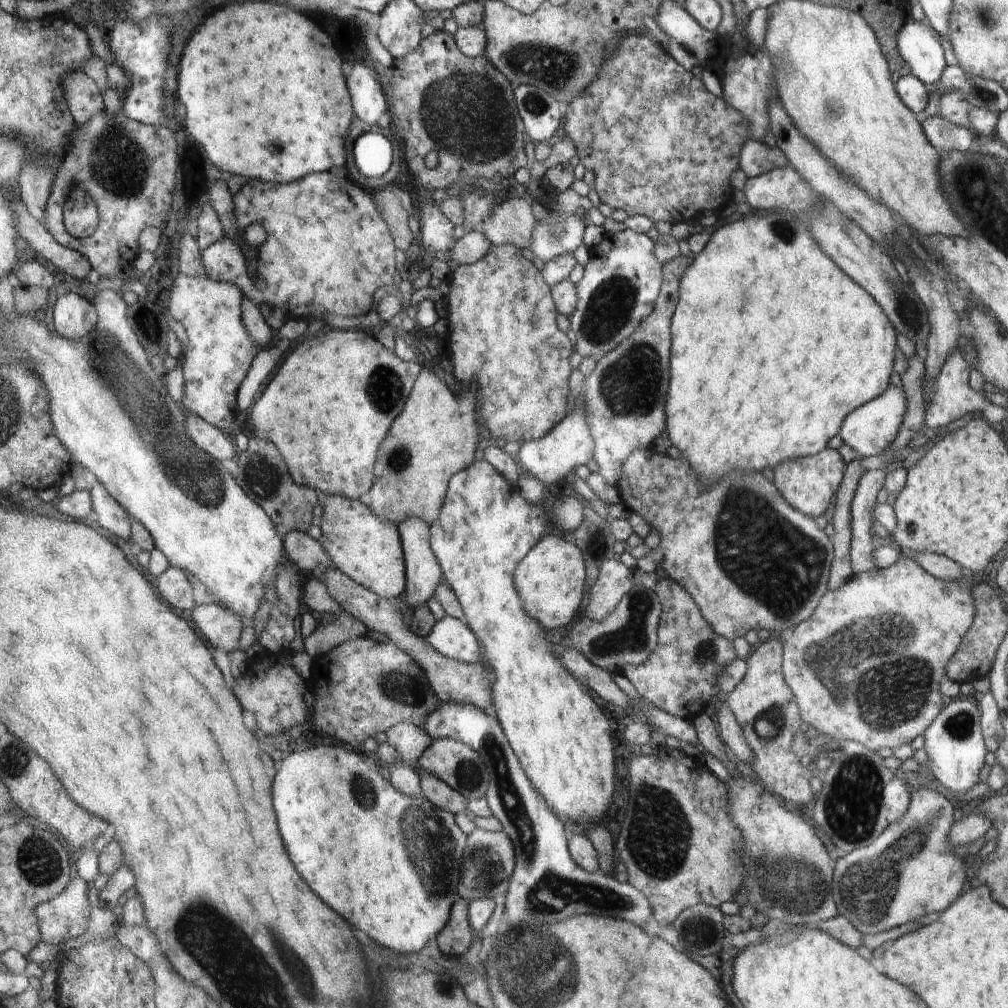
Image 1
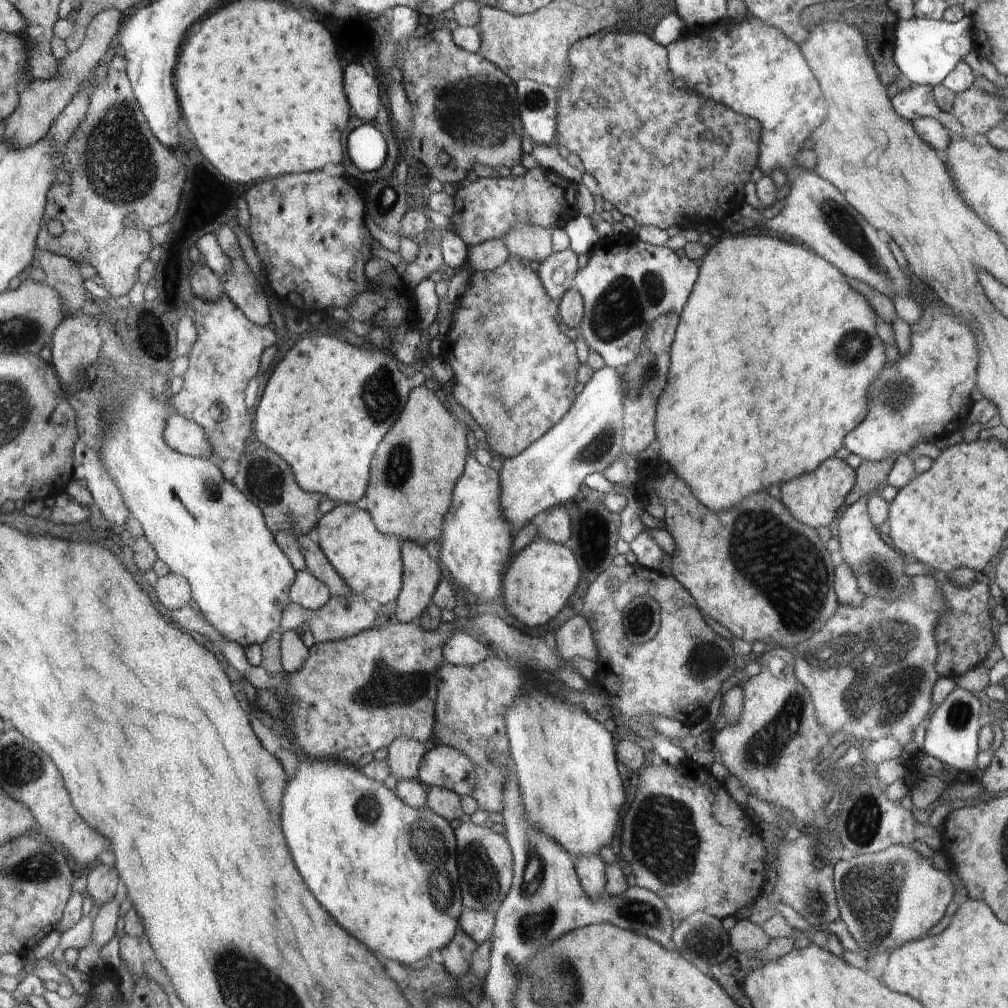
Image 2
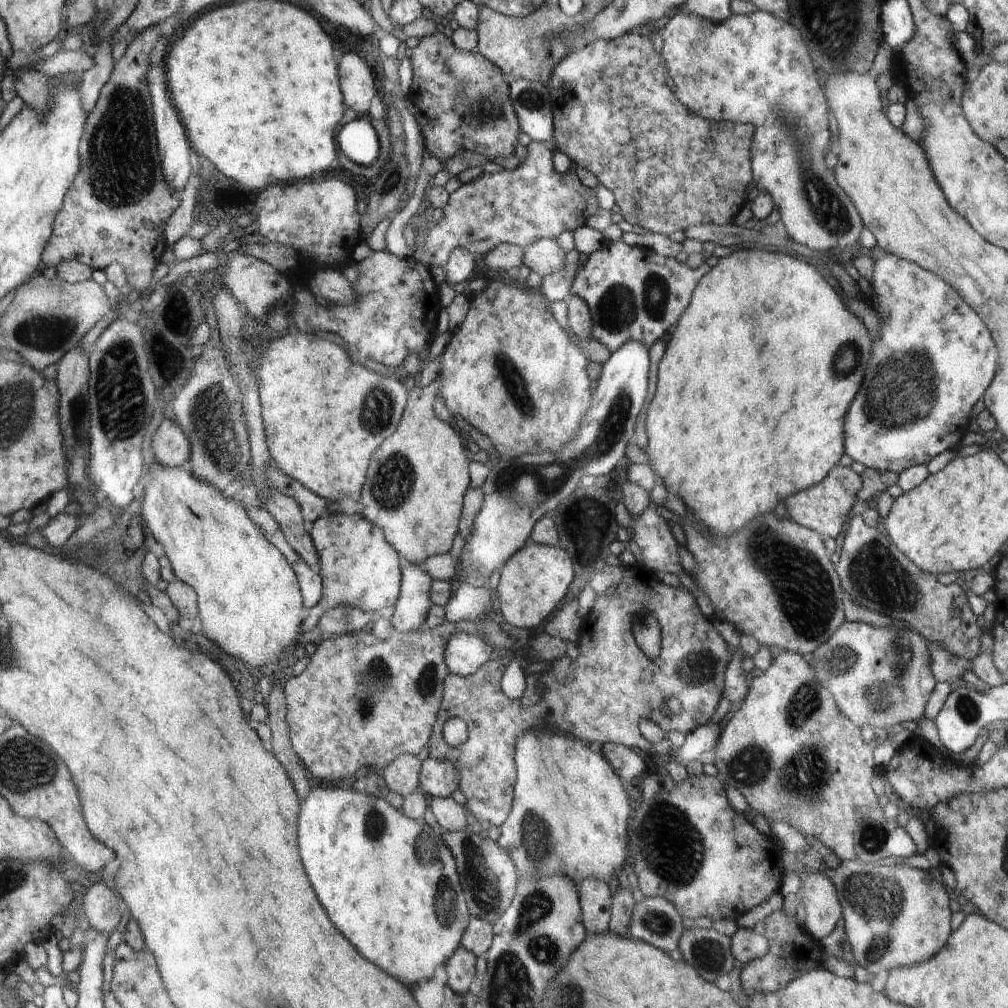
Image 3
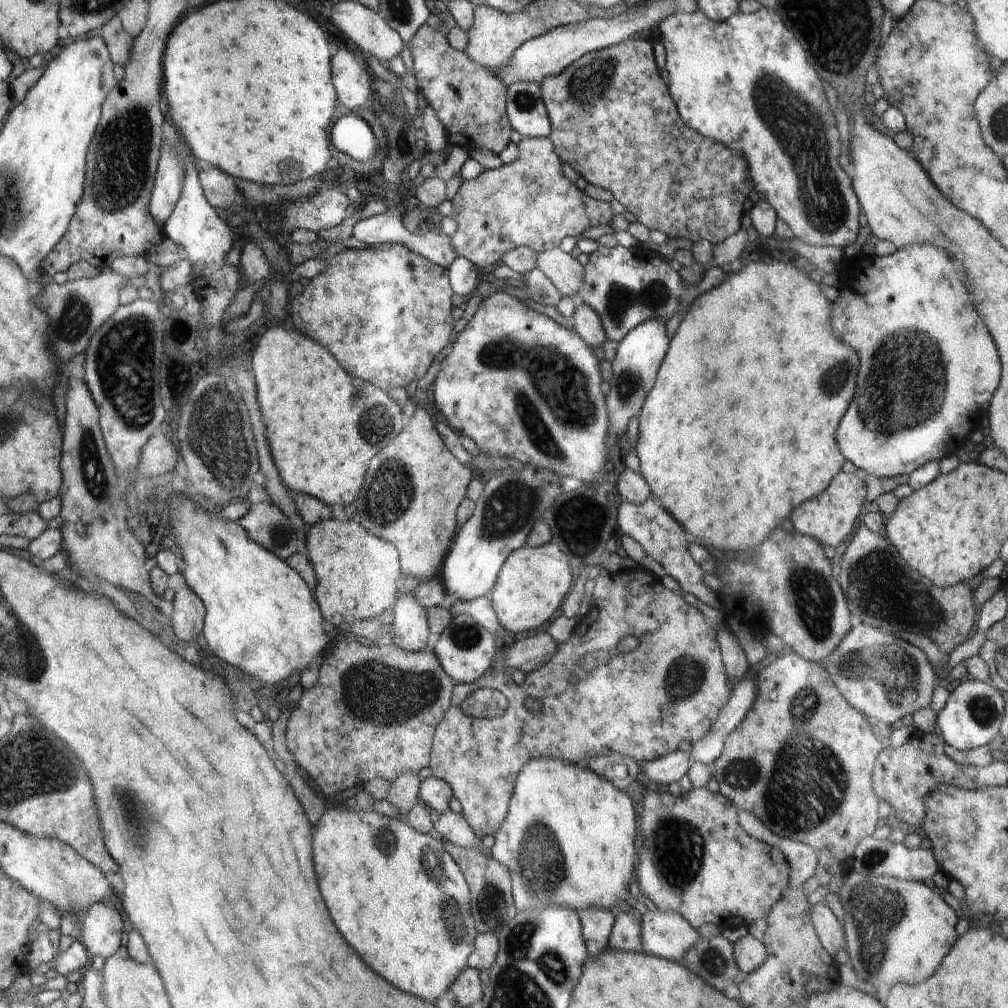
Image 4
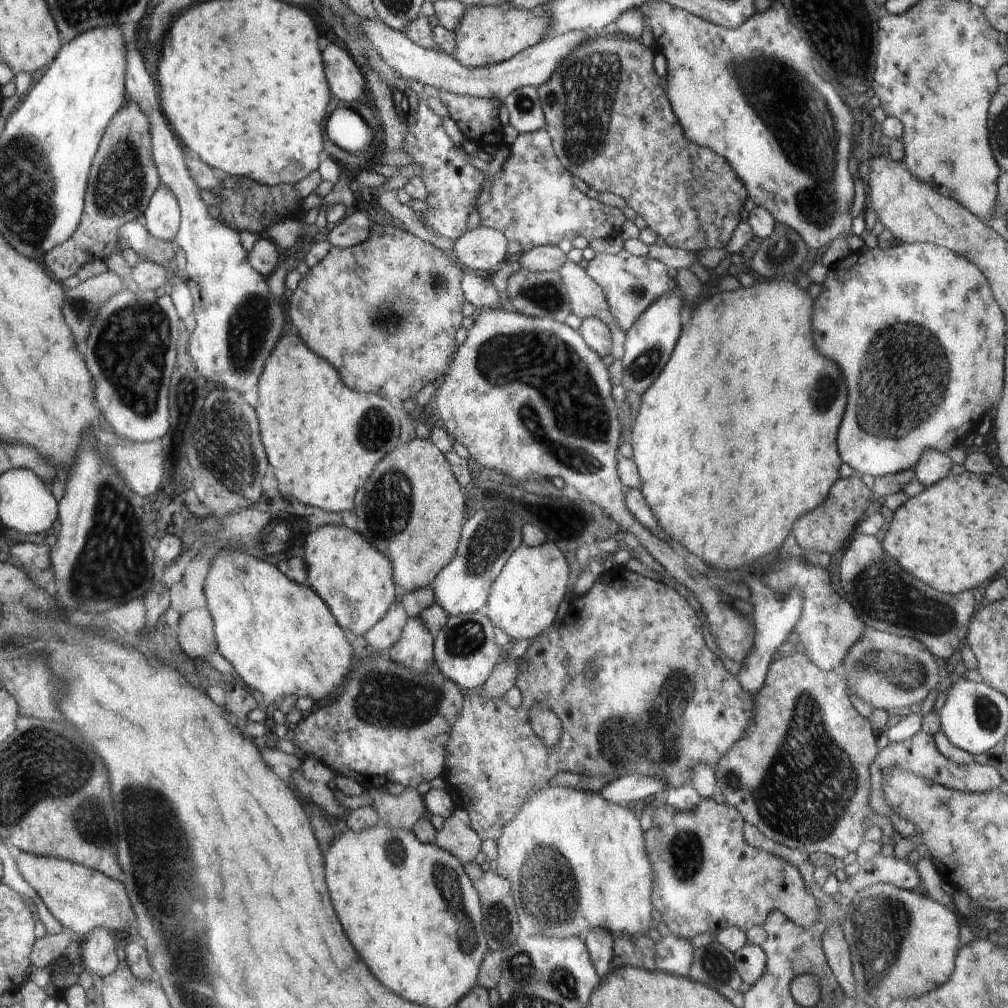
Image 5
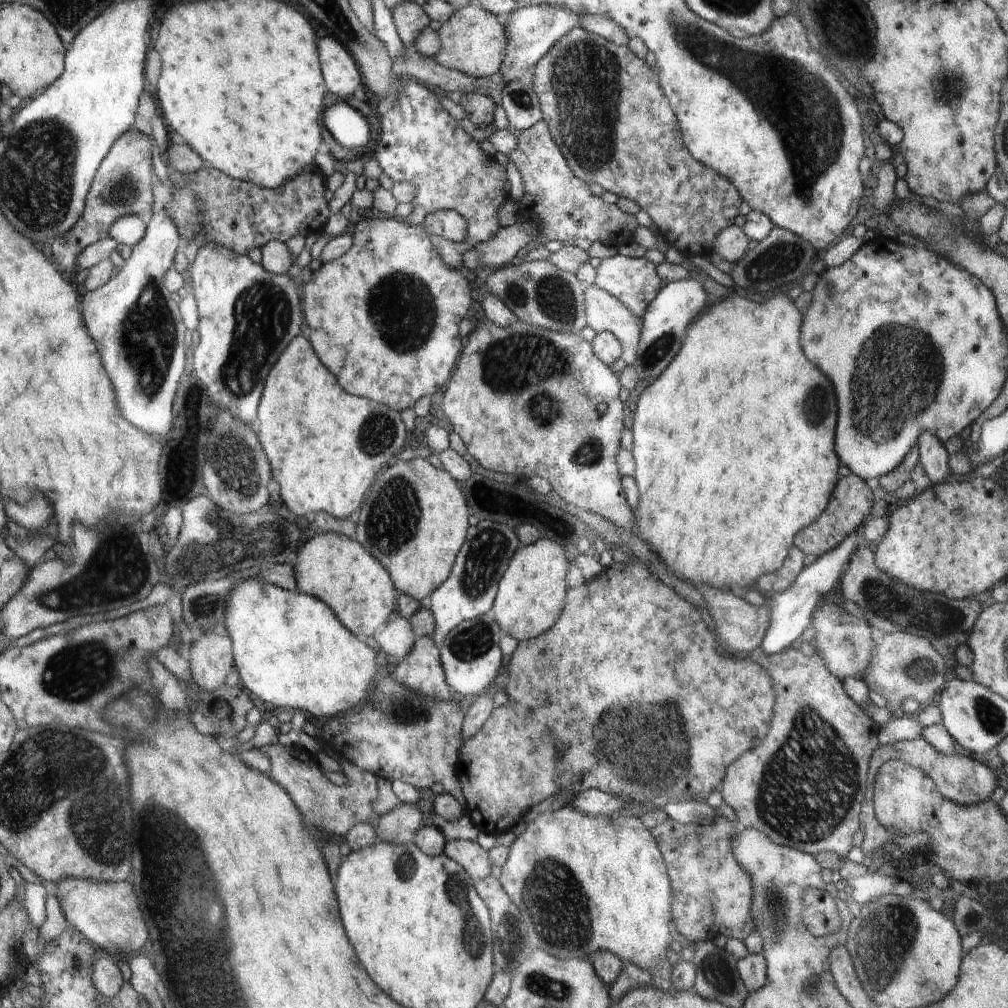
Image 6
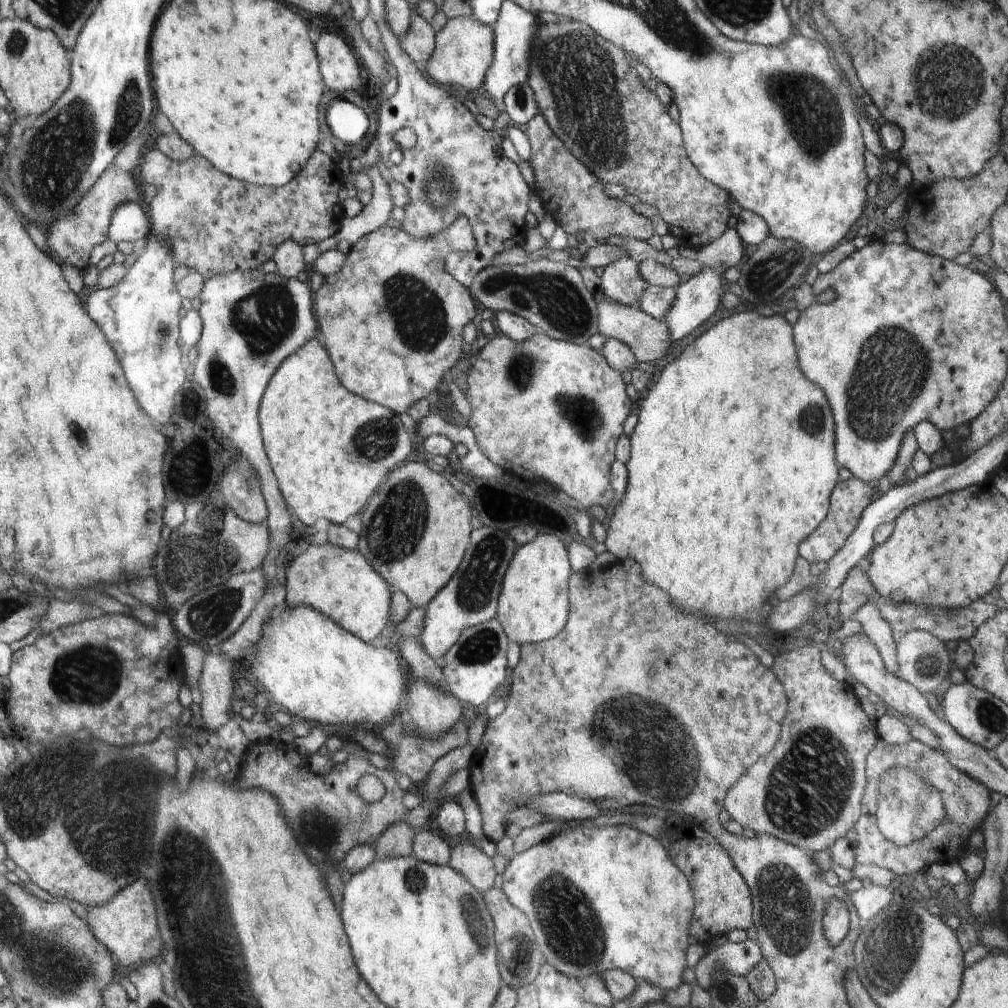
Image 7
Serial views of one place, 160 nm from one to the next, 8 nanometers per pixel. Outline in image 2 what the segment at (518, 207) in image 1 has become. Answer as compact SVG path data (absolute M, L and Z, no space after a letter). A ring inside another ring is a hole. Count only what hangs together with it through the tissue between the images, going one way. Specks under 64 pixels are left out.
M520 223L502 240L514 258L527 258L541 263L553 252L551 232L552 230L538 225Z

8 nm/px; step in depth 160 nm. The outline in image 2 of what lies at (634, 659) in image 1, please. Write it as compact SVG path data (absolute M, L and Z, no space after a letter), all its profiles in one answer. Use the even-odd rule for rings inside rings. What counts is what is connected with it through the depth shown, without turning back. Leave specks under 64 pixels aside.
M634 597L623 610L622 628L626 640L637 645L652 641L661 626L660 611L660 604L654 597ZM576 615L555 633L558 650L564 659L572 660L574 656L583 656L595 660L597 656L592 628L587 620Z

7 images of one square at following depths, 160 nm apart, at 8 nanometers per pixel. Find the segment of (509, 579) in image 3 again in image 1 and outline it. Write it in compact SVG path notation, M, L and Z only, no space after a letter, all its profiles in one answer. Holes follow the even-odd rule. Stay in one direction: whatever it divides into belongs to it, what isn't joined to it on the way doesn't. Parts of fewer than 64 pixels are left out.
M554 531L537 543L538 546L534 545L534 550L530 550L530 558L518 566L518 590L522 590L522 598L526 598L526 610L530 610L542 626L560 628L574 618L582 600L586 578L584 559L576 543Z

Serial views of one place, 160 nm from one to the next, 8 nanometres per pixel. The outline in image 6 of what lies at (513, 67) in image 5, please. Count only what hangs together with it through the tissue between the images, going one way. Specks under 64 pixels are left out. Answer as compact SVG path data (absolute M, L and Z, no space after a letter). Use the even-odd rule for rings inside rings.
M407 50L407 54L393 62L392 76L414 77L430 86L439 86L442 90L454 96L474 94L474 92L492 96L502 92L508 84L505 75L498 74L488 78L474 78L470 75L443 67L435 58L426 61L416 50Z

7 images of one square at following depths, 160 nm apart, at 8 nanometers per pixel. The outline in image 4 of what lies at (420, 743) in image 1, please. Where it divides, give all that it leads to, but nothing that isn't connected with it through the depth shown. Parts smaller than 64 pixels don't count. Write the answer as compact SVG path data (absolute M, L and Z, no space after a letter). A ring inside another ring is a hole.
M415 773L398 775L392 782L386 798L400 813L408 814L420 801L420 781Z

